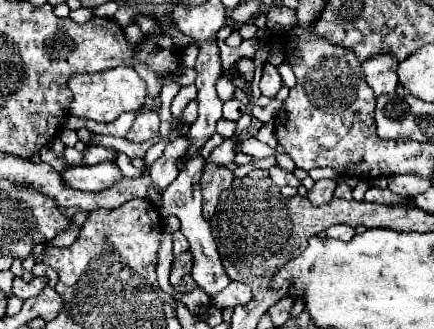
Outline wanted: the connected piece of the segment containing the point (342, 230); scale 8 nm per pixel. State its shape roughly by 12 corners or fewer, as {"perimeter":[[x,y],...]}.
{"perimeter":[[334,225],[322,235],[332,239],[354,237],[354,227]]}

